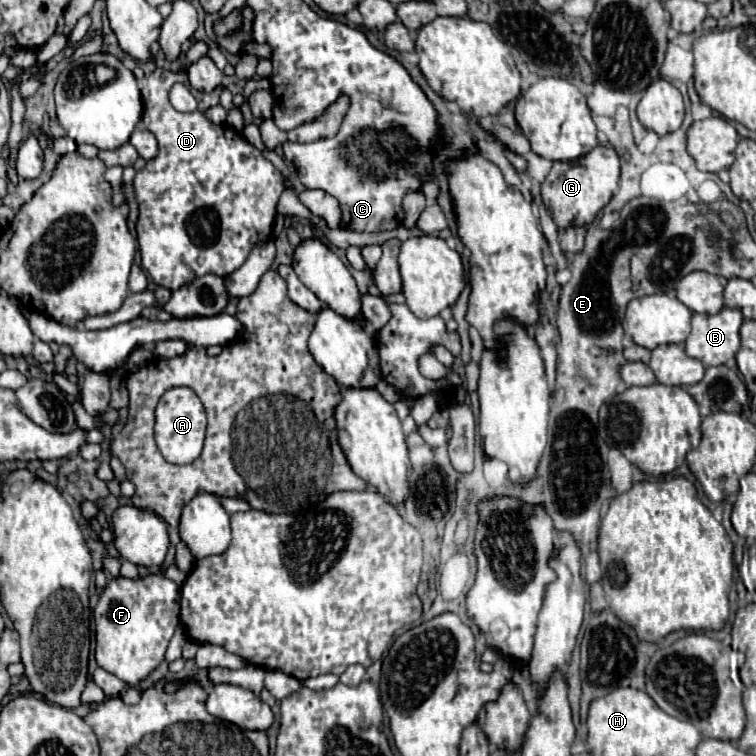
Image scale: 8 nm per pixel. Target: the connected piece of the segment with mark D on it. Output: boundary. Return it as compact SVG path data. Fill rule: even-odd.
M156 68L142 86L142 124L148 132L156 136L160 152L144 166L144 170L136 172L134 178L134 188L140 204L136 232L142 254L142 266L158 286L170 290L180 288L182 284L188 284L198 276L206 276L206 272L228 276L230 272L238 270L246 262L250 250L270 238L276 218L276 204L284 190L282 174L274 168L274 164L266 160L256 146L246 142L234 130L210 122L204 116L206 108L200 106L196 112L190 114L174 110L168 100L168 92L176 82L188 86L188 76Z

